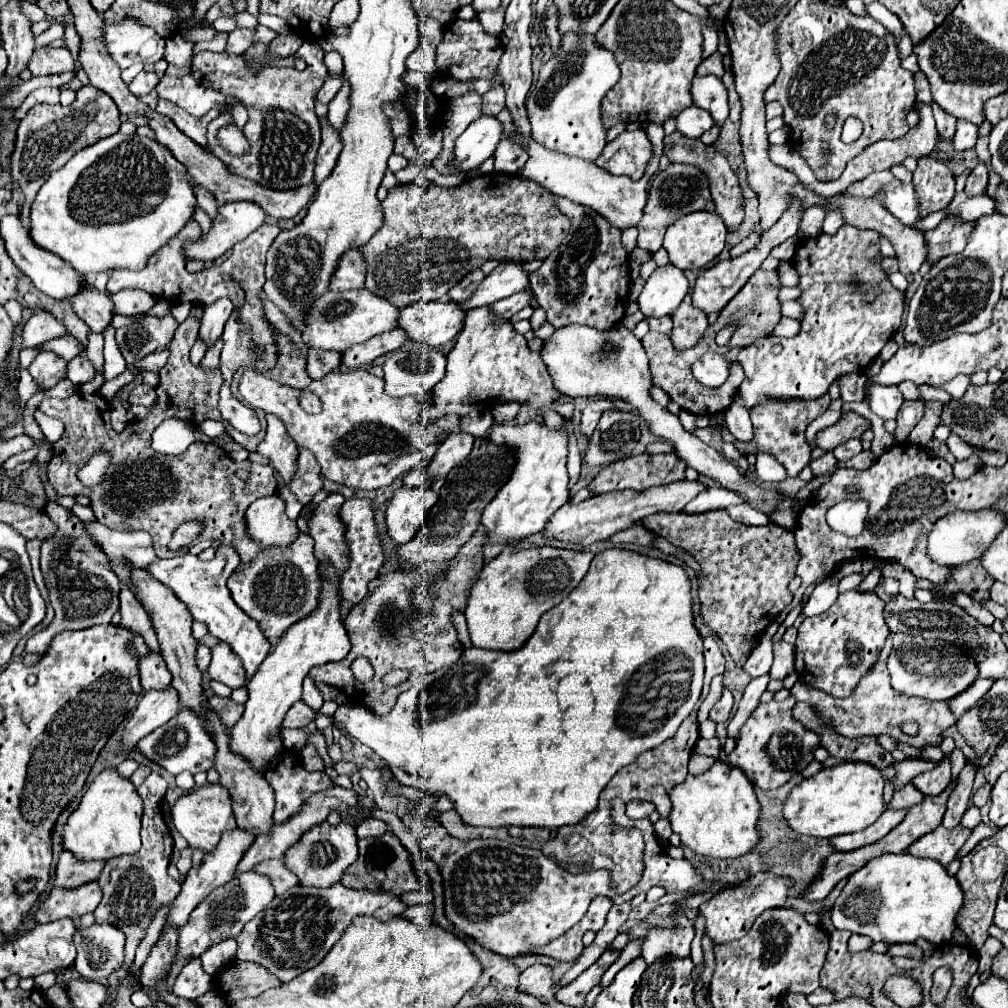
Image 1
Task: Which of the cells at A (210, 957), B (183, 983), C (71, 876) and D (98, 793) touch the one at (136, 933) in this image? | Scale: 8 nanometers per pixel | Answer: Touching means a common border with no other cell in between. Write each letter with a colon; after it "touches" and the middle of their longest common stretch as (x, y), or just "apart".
A: apart
B: apart
C: touches (101, 870)
D: touches (140, 829)

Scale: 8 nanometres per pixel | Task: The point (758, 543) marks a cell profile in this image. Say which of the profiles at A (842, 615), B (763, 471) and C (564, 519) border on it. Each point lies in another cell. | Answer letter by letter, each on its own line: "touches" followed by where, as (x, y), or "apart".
A: apart
B: apart
C: touches (661, 511)

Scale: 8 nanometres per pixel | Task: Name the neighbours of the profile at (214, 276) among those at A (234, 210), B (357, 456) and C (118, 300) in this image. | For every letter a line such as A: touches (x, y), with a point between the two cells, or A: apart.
A: touches (184, 243)
B: touches (255, 370)
C: touches (137, 289)

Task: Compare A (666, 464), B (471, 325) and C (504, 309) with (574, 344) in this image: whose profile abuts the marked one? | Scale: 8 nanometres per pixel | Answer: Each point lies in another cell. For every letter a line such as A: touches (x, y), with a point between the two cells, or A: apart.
A: touches (680, 458)
B: touches (549, 374)
C: apart

